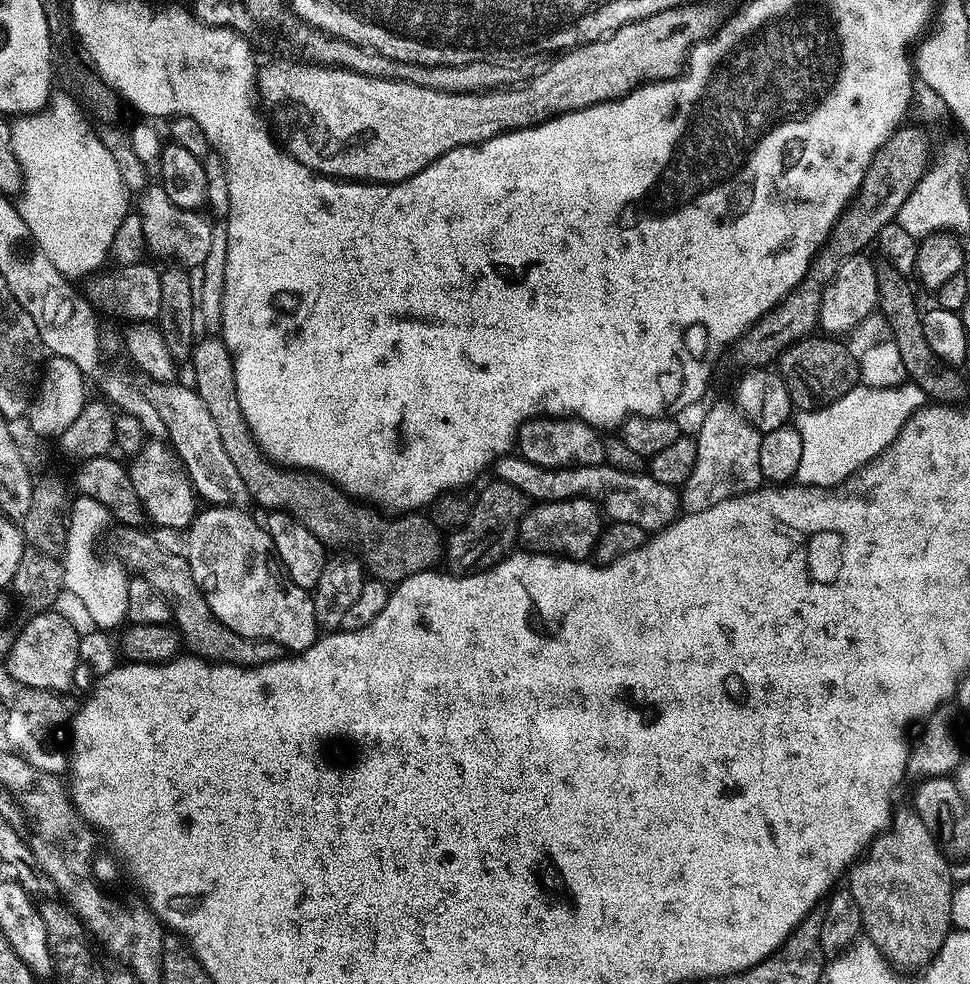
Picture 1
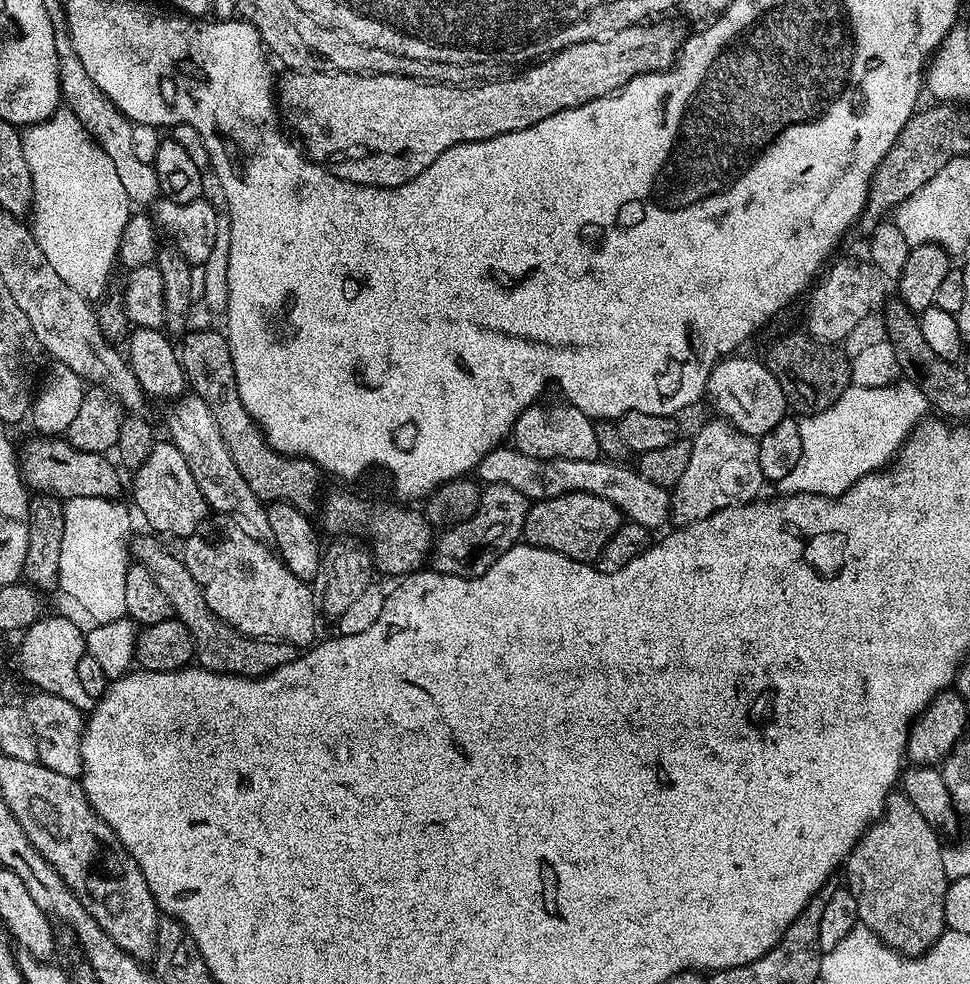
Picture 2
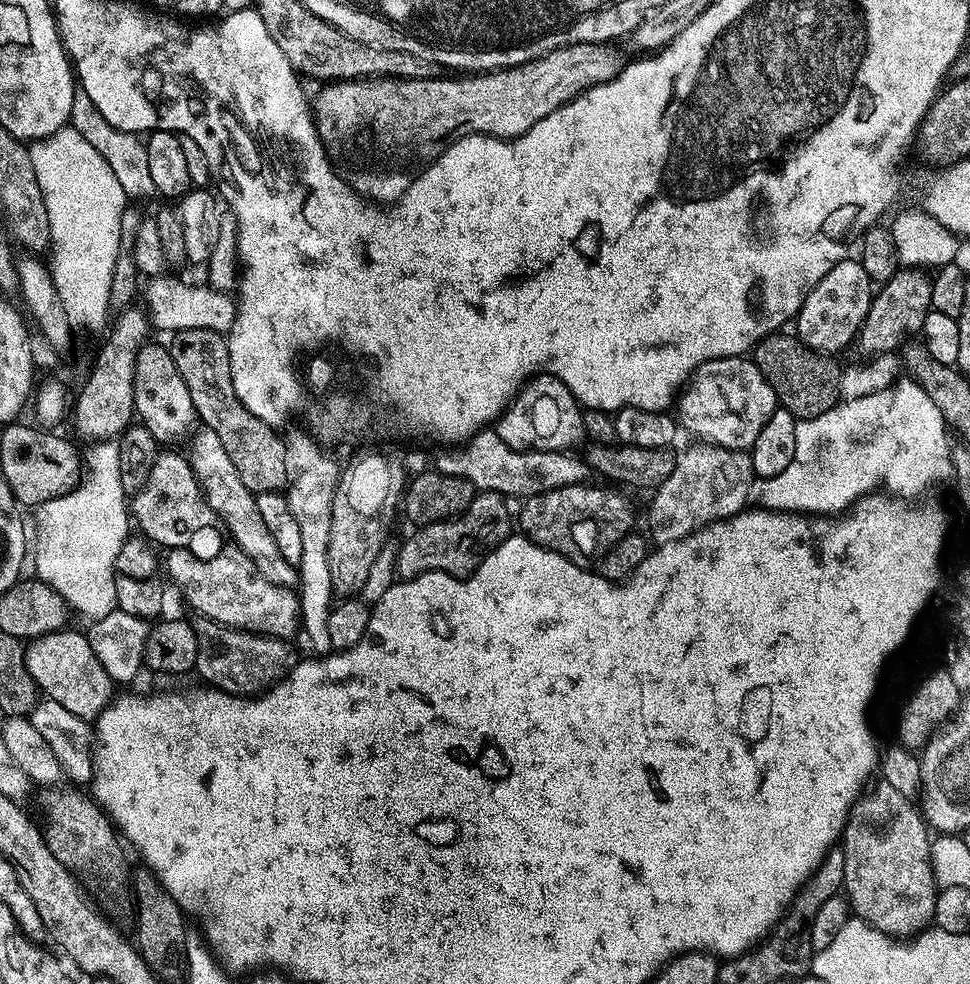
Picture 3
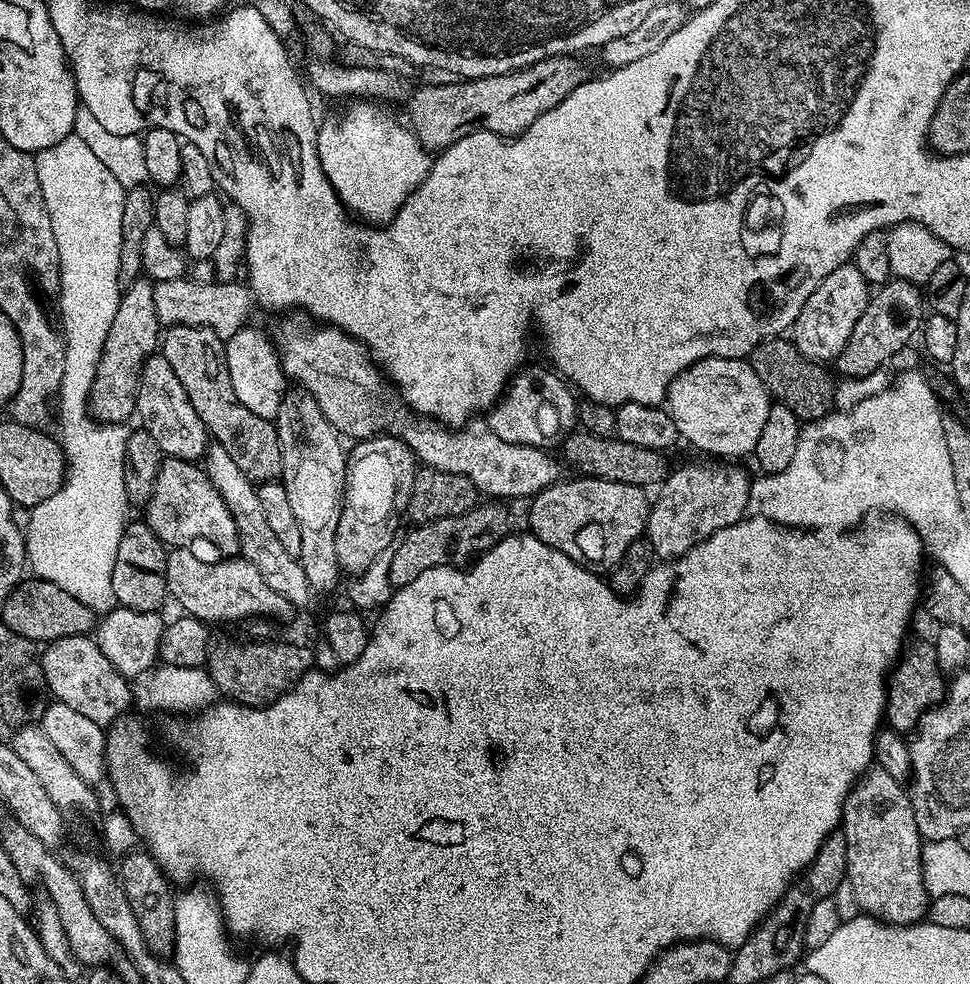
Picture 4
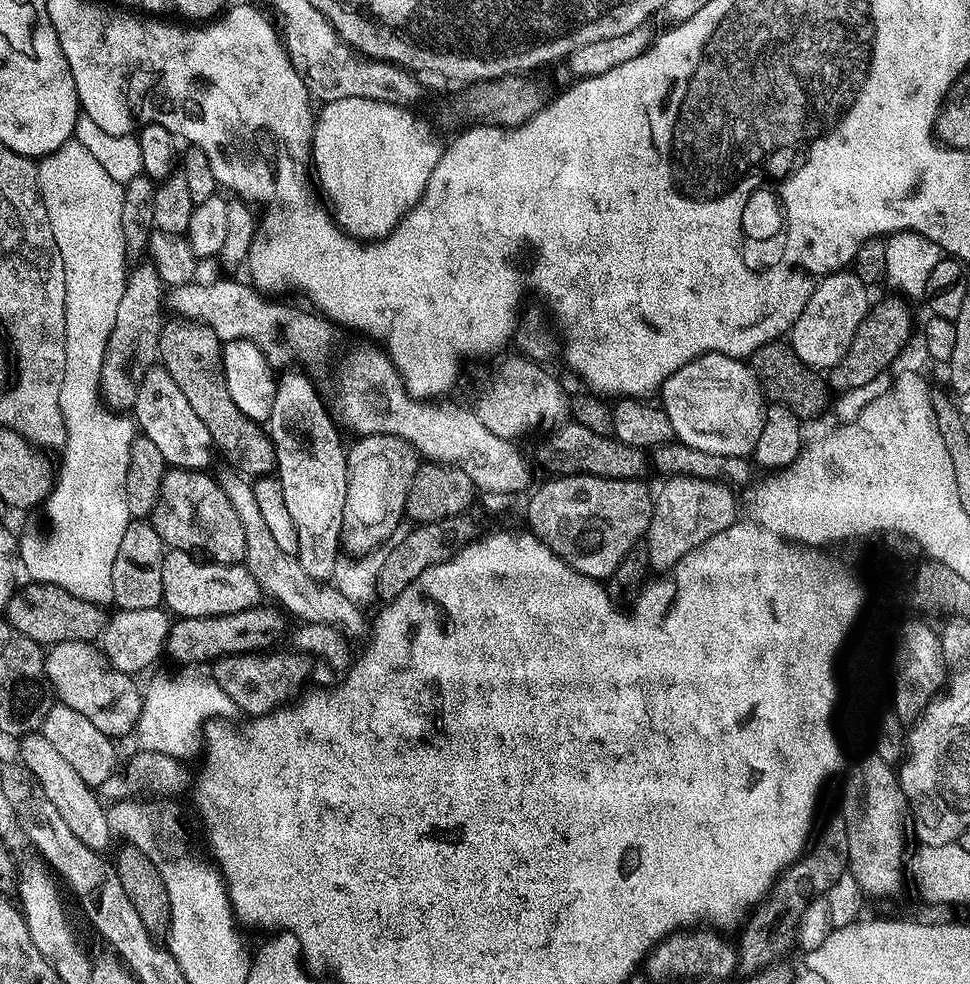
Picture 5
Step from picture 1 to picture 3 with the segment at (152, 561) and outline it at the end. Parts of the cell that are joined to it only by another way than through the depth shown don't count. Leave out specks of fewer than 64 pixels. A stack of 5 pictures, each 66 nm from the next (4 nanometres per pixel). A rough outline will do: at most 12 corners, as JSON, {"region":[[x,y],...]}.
{"region":[[202,615],[195,675],[235,696],[263,693],[302,659],[287,639]]}

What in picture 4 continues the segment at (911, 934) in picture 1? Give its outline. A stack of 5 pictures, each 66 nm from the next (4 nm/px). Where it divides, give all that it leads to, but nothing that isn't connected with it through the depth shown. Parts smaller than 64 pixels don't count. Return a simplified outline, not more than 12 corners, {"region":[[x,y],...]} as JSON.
{"region":[[884,768],[841,823],[857,909],[893,927],[930,907],[911,797]]}

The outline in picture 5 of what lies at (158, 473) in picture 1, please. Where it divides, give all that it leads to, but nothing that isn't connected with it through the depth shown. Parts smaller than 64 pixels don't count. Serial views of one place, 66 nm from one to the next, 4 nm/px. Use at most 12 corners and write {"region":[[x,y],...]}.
{"region":[[169,467],[150,522],[169,549],[239,564],[238,510],[205,471]]}

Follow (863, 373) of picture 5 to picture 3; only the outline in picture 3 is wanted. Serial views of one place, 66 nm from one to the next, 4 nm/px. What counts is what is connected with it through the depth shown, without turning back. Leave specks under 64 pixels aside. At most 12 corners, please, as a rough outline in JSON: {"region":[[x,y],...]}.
{"region":[[901,267],[860,327],[865,354],[893,352],[932,311],[932,276]]}

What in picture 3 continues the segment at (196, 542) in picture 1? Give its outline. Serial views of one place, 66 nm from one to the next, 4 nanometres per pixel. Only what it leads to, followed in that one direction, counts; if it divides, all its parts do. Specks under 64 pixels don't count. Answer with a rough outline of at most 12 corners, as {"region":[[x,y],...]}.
{"region":[[231,550],[167,553],[167,579],[199,615],[292,638],[300,597]]}

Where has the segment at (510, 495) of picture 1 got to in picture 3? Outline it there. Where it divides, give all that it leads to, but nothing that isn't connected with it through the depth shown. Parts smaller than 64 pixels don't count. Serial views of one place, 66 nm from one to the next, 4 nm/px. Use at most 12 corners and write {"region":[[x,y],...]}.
{"region":[[499,492],[454,520],[425,524],[396,556],[396,576],[467,578],[514,532]]}

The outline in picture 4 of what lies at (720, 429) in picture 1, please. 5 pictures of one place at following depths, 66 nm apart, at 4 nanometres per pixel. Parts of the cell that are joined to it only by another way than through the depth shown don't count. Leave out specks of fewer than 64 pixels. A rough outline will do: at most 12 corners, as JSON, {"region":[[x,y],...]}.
{"region":[[688,464],[659,485],[646,540],[665,562],[736,524],[750,476]]}

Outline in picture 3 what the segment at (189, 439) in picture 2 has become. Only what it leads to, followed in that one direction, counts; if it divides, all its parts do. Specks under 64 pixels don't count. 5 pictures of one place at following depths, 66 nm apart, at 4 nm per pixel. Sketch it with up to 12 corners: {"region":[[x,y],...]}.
{"region":[[191,433],[186,455],[233,545],[267,580],[292,588],[256,496],[218,434]]}

